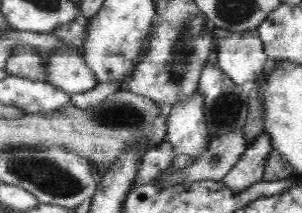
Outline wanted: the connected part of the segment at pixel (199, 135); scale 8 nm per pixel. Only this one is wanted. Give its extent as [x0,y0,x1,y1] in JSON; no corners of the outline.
[166,89,210,159]

